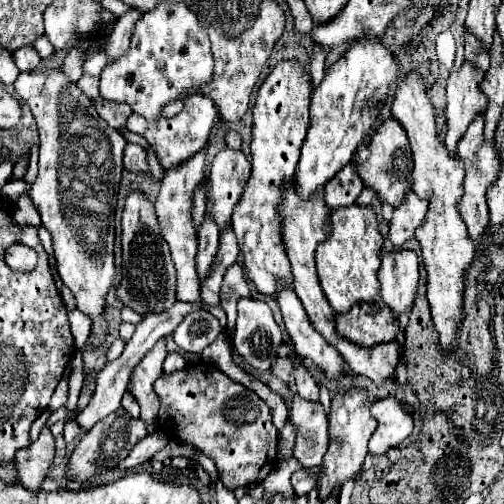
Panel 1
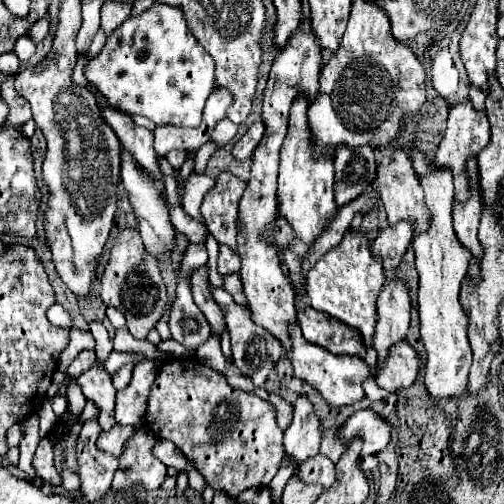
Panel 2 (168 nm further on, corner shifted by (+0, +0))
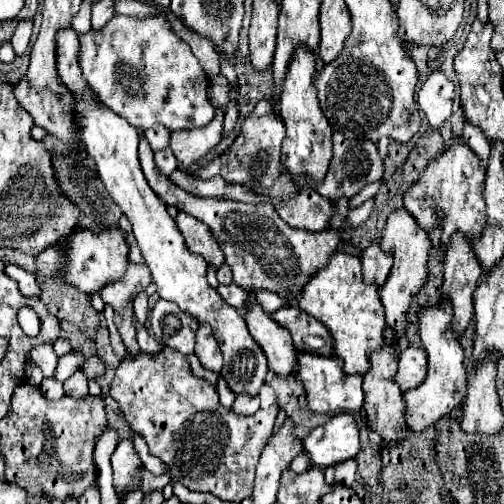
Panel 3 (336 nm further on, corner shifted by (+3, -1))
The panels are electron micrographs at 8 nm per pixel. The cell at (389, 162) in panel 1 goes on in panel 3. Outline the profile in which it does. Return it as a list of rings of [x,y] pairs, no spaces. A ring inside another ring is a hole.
[[[398,209],[388,215],[380,245],[384,247],[384,251],[394,251],[394,265],[386,283],[380,287],[380,301],[386,309],[386,323],[392,327],[394,337],[400,339],[404,337],[404,331],[406,331],[404,313],[408,311],[410,299],[414,293],[420,291],[422,283],[426,281],[426,275],[428,275],[426,259],[432,243],[430,243],[430,235],[424,233],[424,229],[416,223],[416,219],[406,209]]]

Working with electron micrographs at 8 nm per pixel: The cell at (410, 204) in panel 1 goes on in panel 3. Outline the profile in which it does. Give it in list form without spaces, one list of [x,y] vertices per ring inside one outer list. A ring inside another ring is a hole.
[[[372,241],[372,245],[368,249],[364,249],[364,253],[362,253],[362,275],[364,275],[366,283],[378,283],[382,287],[390,275],[392,259],[394,259],[394,255],[384,253],[380,249],[380,243]]]

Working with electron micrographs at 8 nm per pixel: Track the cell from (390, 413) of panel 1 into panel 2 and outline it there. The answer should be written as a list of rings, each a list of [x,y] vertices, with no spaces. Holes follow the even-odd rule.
[[[359,410],[347,418],[347,422],[339,428],[339,436],[343,438],[343,444],[349,444],[355,438],[363,440],[361,456],[377,454],[385,450],[391,438],[391,426],[381,420],[373,410]]]

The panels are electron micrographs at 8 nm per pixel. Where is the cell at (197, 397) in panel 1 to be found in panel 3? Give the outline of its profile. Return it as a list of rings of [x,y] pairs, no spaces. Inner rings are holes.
[[[164,347],[158,355],[140,353],[138,357],[124,359],[110,383],[110,397],[120,405],[128,425],[146,437],[150,453],[172,467],[170,477],[180,479],[190,491],[208,491],[222,501],[240,503],[242,499],[252,497],[256,463],[272,437],[274,419],[278,413],[276,405],[260,409],[254,415],[238,415],[232,409],[226,409],[220,403],[216,389],[192,373],[186,355],[168,347]]]

